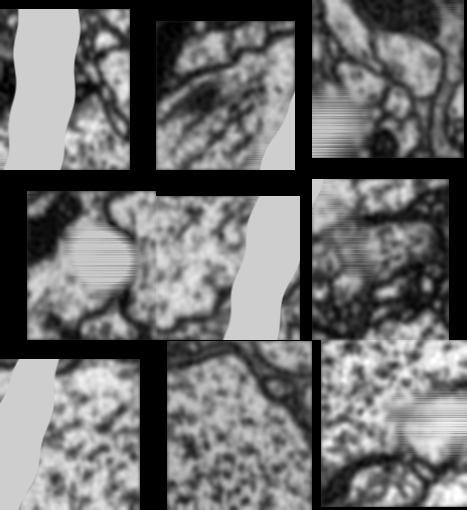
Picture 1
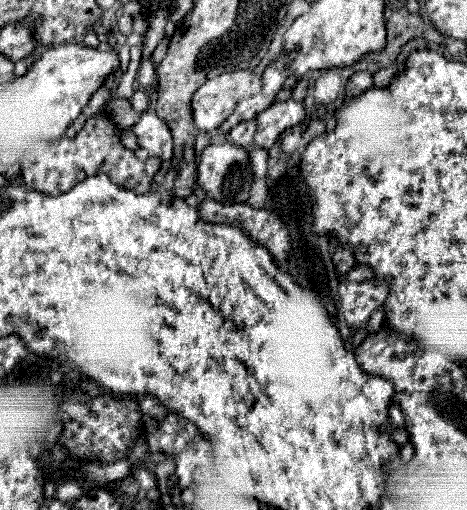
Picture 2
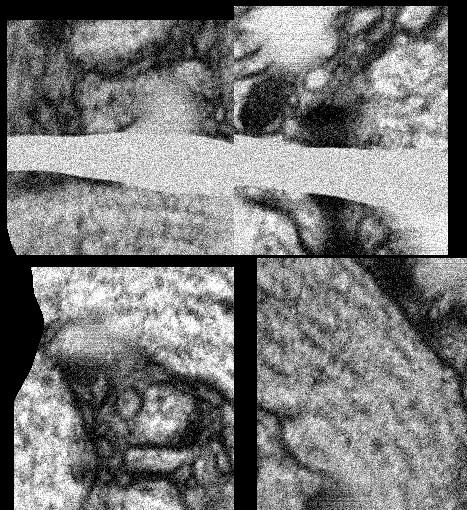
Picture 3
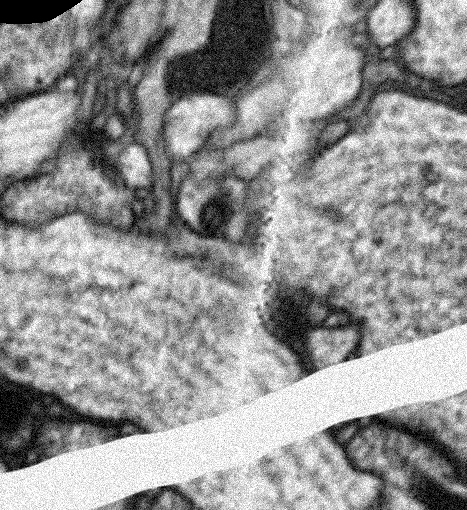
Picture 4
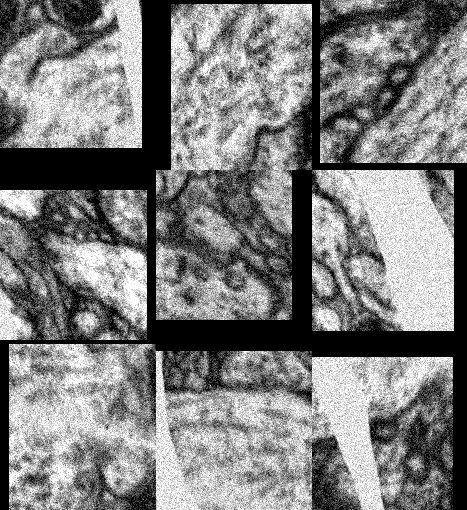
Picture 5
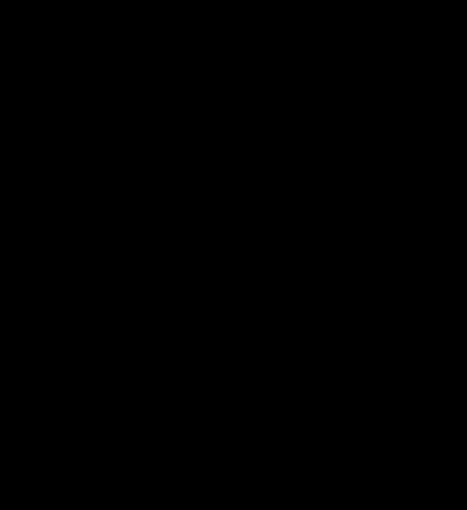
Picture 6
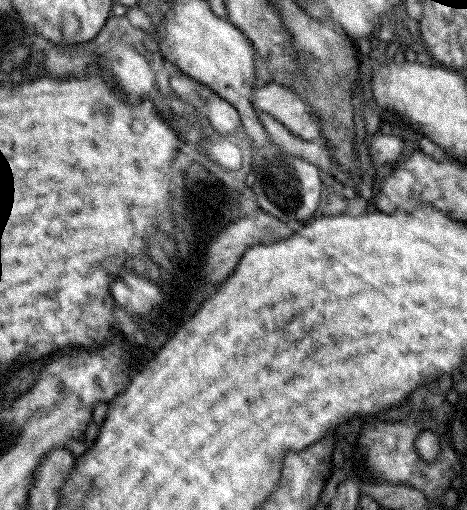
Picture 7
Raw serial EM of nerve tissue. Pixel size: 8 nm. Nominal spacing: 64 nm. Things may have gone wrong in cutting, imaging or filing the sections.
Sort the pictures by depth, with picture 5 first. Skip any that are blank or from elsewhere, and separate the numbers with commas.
5, 7, 3, 2, 4, 1

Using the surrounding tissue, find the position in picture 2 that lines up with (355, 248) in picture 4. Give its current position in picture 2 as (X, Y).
(381, 207)

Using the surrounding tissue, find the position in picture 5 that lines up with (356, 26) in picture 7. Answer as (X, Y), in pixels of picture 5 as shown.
(23, 210)

